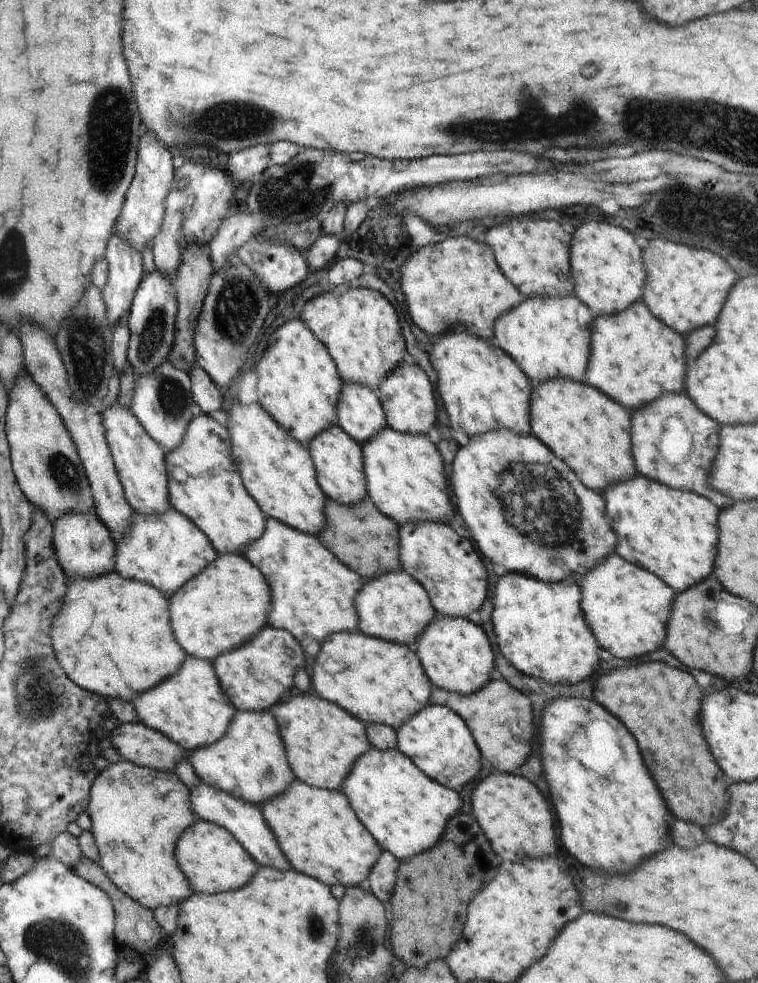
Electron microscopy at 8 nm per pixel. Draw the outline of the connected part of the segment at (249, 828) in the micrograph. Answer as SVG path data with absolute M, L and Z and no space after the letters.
M202 780L195 789L191 790L190 804L199 820L208 821L225 828L260 866L272 867L281 871L294 870L288 862L287 856L284 856L282 849L279 848L278 841L274 833L268 828L258 806L214 788Z

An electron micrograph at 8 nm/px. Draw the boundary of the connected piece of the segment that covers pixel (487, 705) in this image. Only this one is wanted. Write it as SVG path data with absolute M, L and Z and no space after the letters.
M495 678L471 695L459 695L432 686L430 704L451 708L465 720L480 749L481 758L496 768L494 772L519 772L519 768L528 760L532 752L530 742L534 738L534 716L530 700L506 681Z

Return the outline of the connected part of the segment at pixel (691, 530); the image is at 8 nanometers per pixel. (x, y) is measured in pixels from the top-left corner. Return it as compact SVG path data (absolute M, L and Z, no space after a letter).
M636 475L630 481L609 485L602 492L607 518L617 536L615 553L629 563L638 565L660 577L676 594L694 587L708 574L712 574L718 544L718 508L711 500L695 492L670 488L644 475Z

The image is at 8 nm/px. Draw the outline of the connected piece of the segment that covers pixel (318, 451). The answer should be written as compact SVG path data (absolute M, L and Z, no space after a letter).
M338 424L316 435L307 448L316 469L317 483L327 498L343 505L355 505L368 498L361 446L350 438Z

